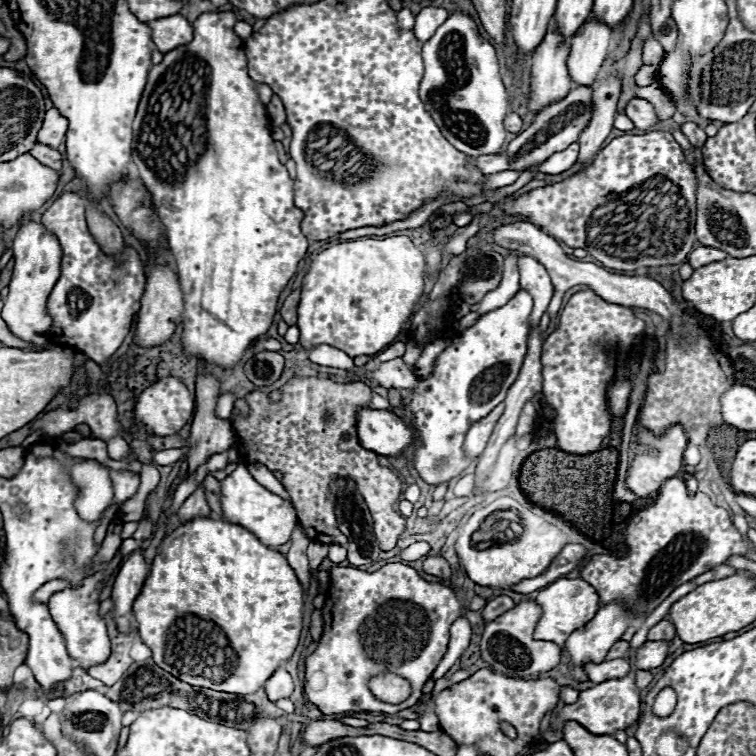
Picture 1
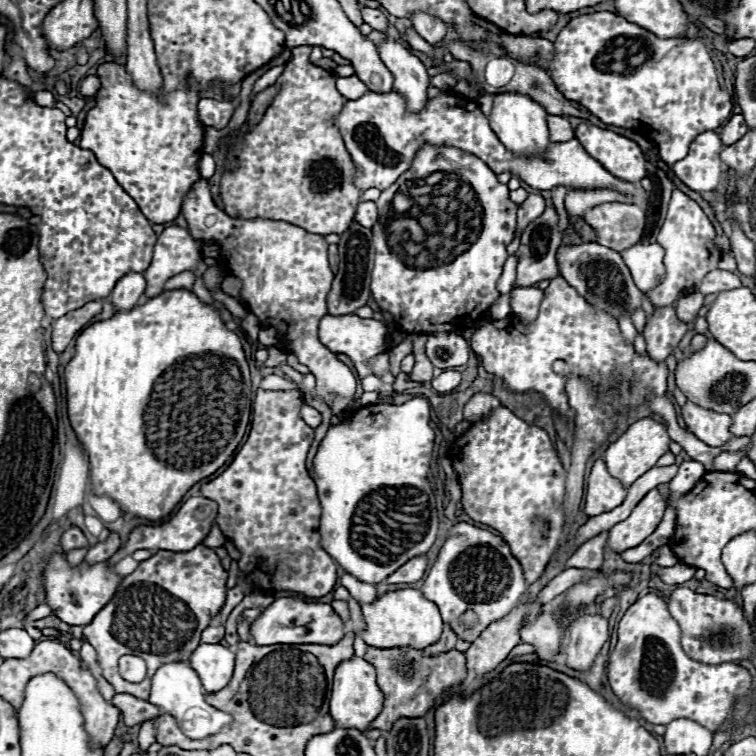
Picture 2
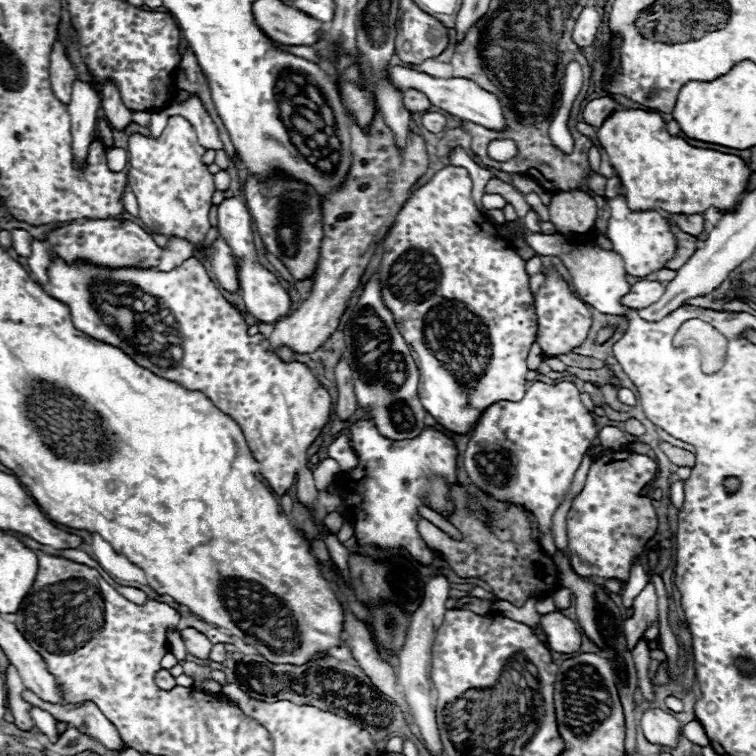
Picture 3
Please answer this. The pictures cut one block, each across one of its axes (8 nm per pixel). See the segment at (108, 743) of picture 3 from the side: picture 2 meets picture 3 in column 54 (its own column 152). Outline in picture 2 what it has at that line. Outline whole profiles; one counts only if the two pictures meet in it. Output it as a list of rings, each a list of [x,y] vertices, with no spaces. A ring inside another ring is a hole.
[[[116,694],[116,696],[112,698],[112,704],[114,704],[116,708],[120,708],[120,712],[122,712],[124,722],[126,722],[128,728],[160,716],[158,706],[154,706],[154,704],[146,702],[146,700],[134,698],[134,696],[130,696],[130,694]]]

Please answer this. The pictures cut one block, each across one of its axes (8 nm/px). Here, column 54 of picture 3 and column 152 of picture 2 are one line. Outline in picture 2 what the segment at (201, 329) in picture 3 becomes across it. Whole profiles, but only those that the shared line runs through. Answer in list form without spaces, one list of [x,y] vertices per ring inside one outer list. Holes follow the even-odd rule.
[[[170,226],[166,228],[154,246],[154,258],[150,268],[144,272],[146,292],[144,296],[158,296],[164,292],[166,280],[180,272],[196,272],[202,262],[202,244],[192,238],[188,228]]]

